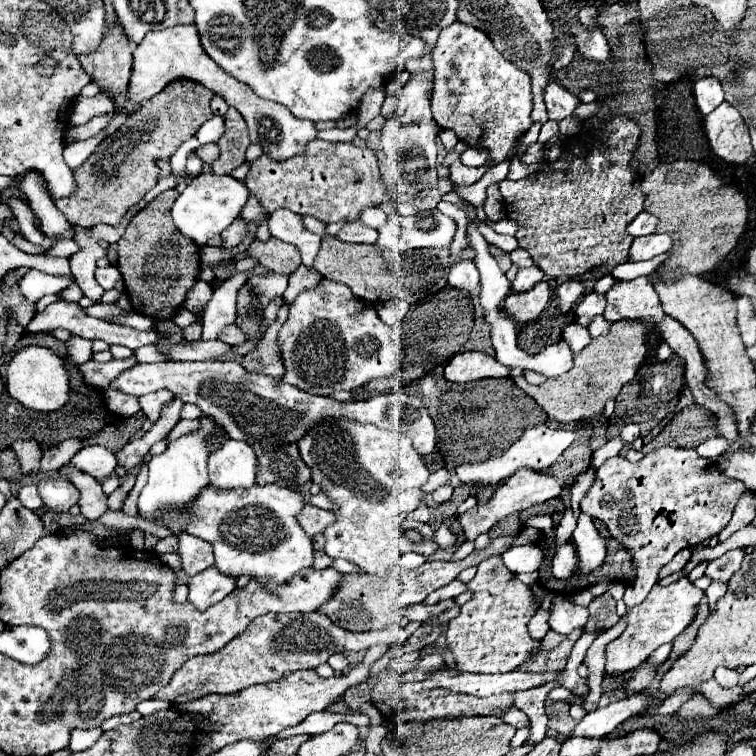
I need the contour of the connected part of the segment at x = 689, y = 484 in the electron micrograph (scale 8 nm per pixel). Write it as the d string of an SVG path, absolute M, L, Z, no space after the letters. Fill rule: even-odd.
M659 448L647 454L641 462L631 464L629 460L615 456L609 458L599 470L593 486L589 488L587 496L581 500L581 512L605 522L607 530L613 538L617 538L627 550L633 554L633 564L637 568L637 580L625 590L623 602L631 608L647 598L653 584L657 582L657 574L661 566L665 566L679 550L691 548L705 538L717 536L721 528L727 526L731 520L733 508L737 498L745 492L741 480L731 480L723 476L715 462L699 458L693 450L687 448Z

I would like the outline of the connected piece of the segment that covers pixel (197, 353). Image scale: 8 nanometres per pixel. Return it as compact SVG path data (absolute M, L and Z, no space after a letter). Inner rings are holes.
M221 340L199 342L199 344L193 344L193 346L159 348L159 352L163 352L165 356L169 356L175 362L181 362L181 360L221 360L231 350L233 350L233 346L229 346Z

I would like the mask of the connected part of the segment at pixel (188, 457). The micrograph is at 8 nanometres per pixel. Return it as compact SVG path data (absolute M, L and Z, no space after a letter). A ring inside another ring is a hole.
M201 416L201 430L181 436L179 440L171 442L167 450L159 456L153 456L149 462L149 482L141 490L139 496L139 512L153 518L159 526L167 528L171 534L181 534L187 524L193 522L193 510L191 506L197 502L197 496L205 490L209 484L207 476L207 440L211 434L217 434L217 424L211 416ZM171 514L175 514L175 520L171 520Z

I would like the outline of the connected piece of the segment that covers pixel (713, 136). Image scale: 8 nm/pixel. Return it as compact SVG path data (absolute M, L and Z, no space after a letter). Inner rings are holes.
M727 102L705 116L705 134L711 150L727 164L743 166L753 156L751 136L741 114Z

